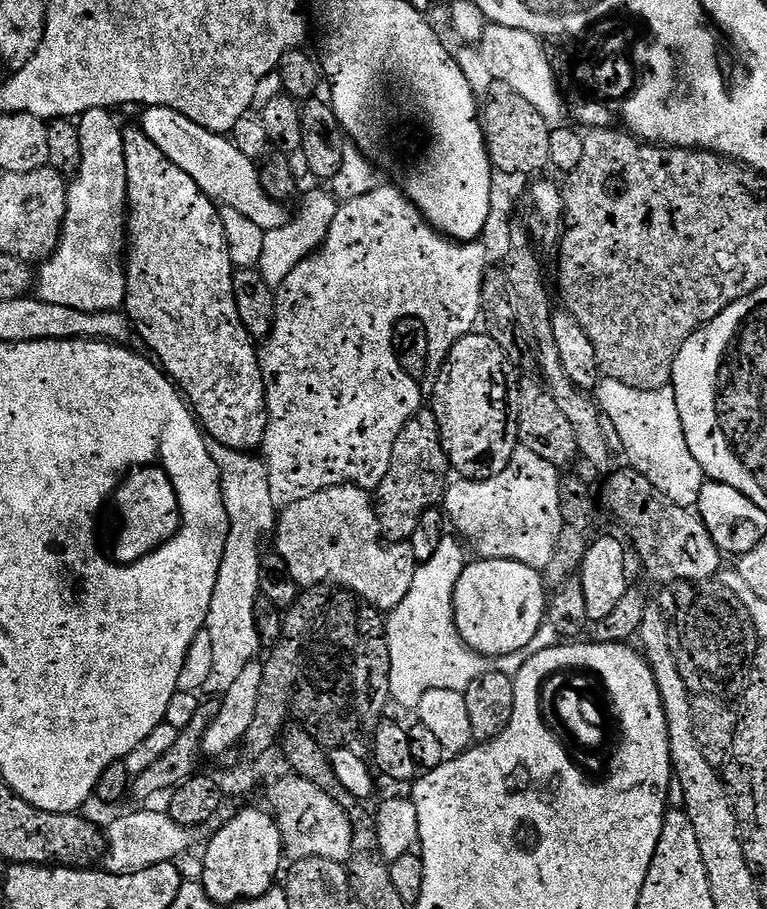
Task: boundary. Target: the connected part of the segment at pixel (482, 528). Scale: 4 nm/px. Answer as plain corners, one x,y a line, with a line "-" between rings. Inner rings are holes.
518,446
502,474
485,480
453,479
444,493
442,511
466,544
468,539
467,547
472,547
479,559
513,560
542,570
549,565
562,534
561,477
557,465

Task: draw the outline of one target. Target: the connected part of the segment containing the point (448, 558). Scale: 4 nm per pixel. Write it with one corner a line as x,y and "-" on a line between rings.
446,534
442,538
442,542
438,542
438,551
430,557
430,562
417,567
414,582
410,586
410,594
406,594
406,598
402,598
400,605
392,609
386,620
390,650
391,699
408,710
415,710
420,705
422,694
426,694
430,690
465,692
471,682
474,682
474,678
478,678
490,668
489,661
480,653
472,651
460,637
459,630
456,629
454,594
458,586
458,578
462,578
462,570
466,563
465,549
462,544
462,549
460,549
459,543
461,544
461,541
452,534

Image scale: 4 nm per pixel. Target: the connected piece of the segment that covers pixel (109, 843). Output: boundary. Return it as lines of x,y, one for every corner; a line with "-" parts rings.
167,811
160,812
128,812
125,816
120,816
109,828
106,828
106,851
102,857
102,864
109,872
130,874
138,870
146,870
155,864
167,864
175,861
175,856
180,856
192,844
193,829
183,828
174,818
170,818

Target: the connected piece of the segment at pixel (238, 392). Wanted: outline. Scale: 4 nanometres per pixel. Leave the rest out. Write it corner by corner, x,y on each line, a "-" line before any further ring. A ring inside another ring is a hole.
139,126
125,127
123,134
126,182
128,183
128,207
126,209
126,271
128,277
126,278
126,298
124,299
123,311
126,313
128,321
131,322
135,335
144,339
145,346
149,348
147,351
155,357
160,367
172,379
173,384
180,389
201,429
215,443
226,446
230,450
255,453
263,445
268,425
266,390
264,389
257,345
251,334
247,332
246,327
243,326
235,305
234,282
232,281
234,269
228,253
226,230
222,226
220,208
213,204
212,199
198,186
198,182
194,182
194,178
190,178
190,174
178,170
178,166
174,166
174,162
170,162
170,158
166,158
166,154
162,154
162,150
158,150
158,146
154,146
154,142
150,142
150,138
146,138
143,128

